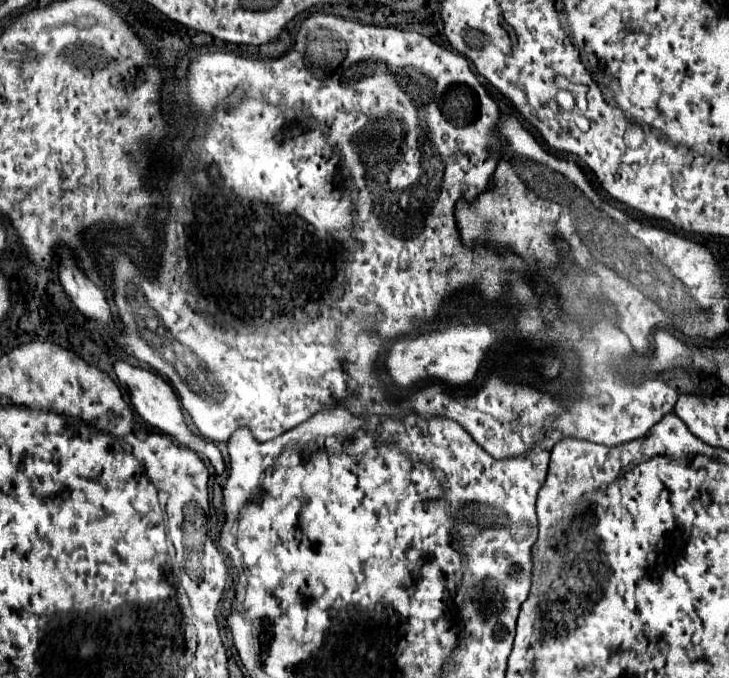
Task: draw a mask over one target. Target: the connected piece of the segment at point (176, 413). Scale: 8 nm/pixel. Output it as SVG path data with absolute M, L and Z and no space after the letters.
M117 361L117 363L113 365L113 371L115 371L119 383L127 389L129 399L131 399L131 403L133 403L137 415L139 415L145 423L149 423L151 427L157 427L157 429L163 431L165 435L177 439L181 445L185 445L187 449L195 451L199 457L209 459L209 463L215 467L217 475L221 475L221 473L225 471L225 461L223 461L223 457L221 457L221 451L215 447L215 443L211 443L211 441L207 441L207 439L203 439L203 437L197 437L197 435L185 425L181 403L179 403L175 391L171 389L171 385L169 385L161 375L157 375L155 371L143 369L143 367L133 367L133 365L125 363L125 361Z

